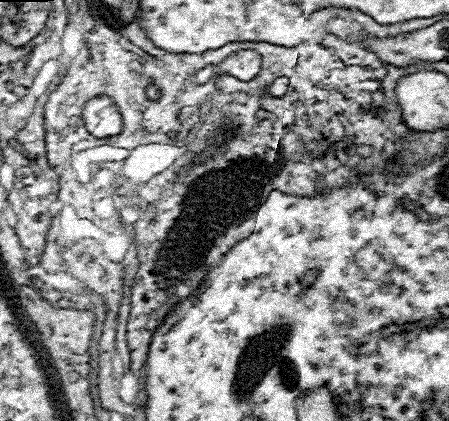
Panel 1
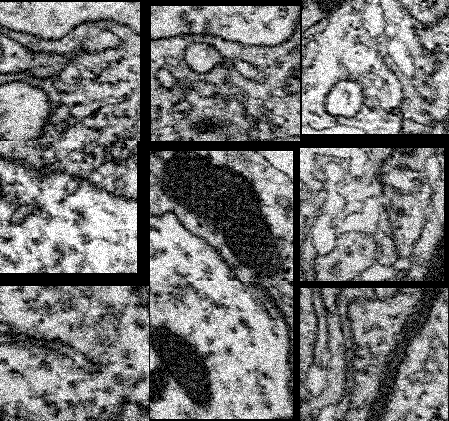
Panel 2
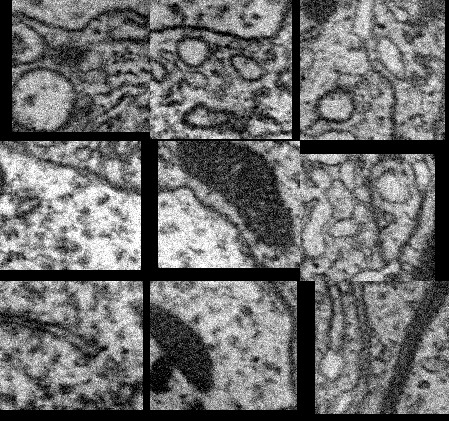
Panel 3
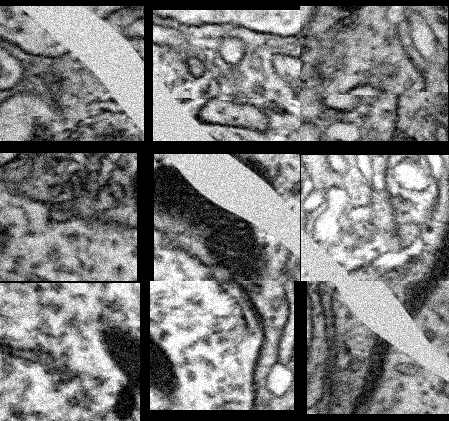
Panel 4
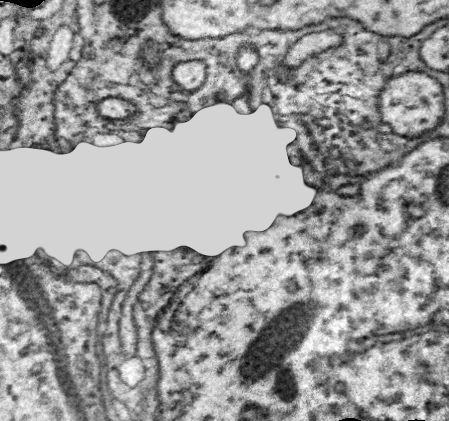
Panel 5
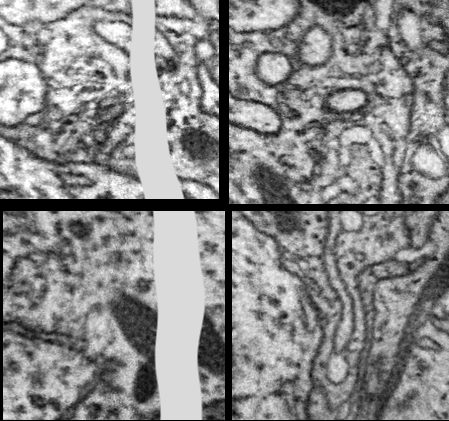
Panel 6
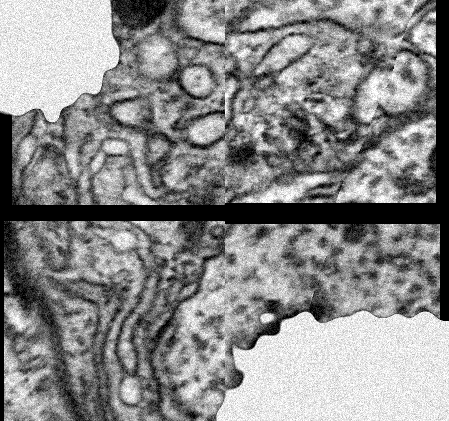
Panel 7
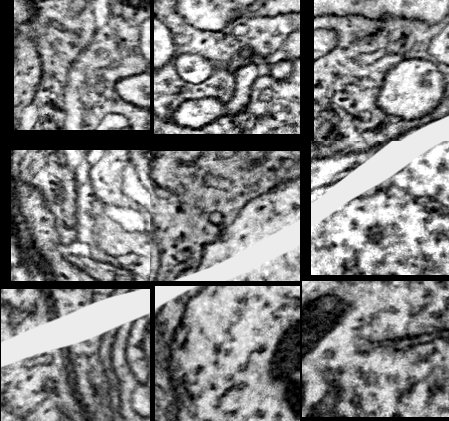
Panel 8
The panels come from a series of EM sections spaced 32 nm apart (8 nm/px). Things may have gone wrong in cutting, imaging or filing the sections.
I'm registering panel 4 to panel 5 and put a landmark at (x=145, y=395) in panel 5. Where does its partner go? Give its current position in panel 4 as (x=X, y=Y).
(x=264, y=404)

